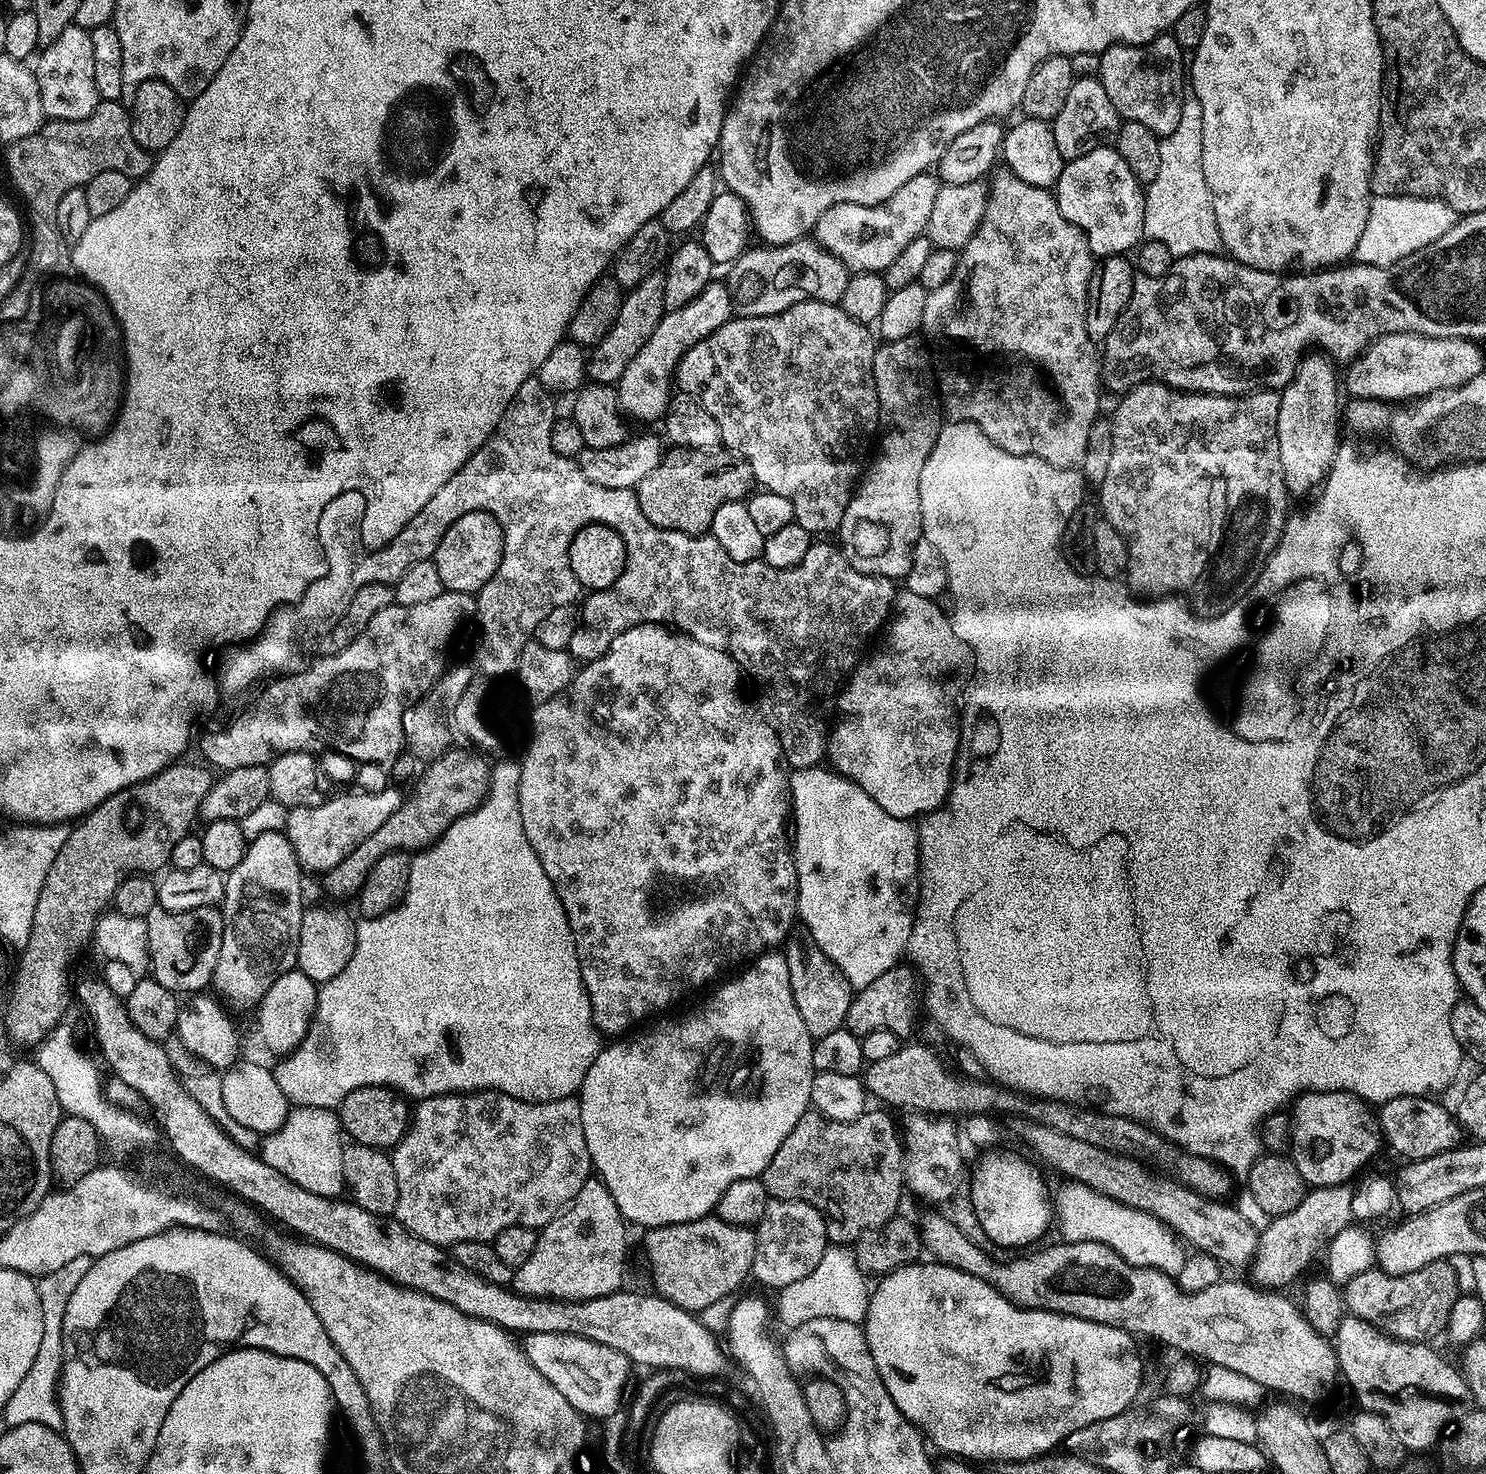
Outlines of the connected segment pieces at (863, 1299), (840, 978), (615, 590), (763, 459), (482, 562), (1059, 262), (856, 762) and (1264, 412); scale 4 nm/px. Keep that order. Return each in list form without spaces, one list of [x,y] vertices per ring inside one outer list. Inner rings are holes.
[[[830,1246],[806,1278],[798,1278],[798,1282],[790,1282],[790,1286],[779,1289],[774,1316],[788,1330],[802,1326],[802,1322],[814,1322],[814,1318],[834,1318],[860,1324],[868,1312],[869,1295],[870,1280],[858,1266],[855,1251],[848,1246]]]
[[[794,938],[787,943],[786,949],[784,957],[787,970],[790,971],[791,992],[794,994],[798,1012],[806,1023],[807,1032],[814,1040],[817,1040],[843,1027],[854,989],[846,976],[842,974],[842,970],[838,969],[838,966],[823,951],[811,948],[809,943],[804,944]]]
[[[626,552],[626,566],[614,586],[591,592],[585,600],[580,609],[580,625],[571,635],[567,647],[577,661],[588,663],[597,660],[608,652],[618,635],[636,625],[652,624],[652,616],[644,616],[644,572],[636,572],[636,568],[632,568],[632,552]]]
[[[803,300],[778,314],[736,316],[726,321],[722,326],[718,326],[718,330],[714,330],[714,334],[702,338],[702,342],[698,342],[694,346],[690,346],[690,350],[686,350],[679,366],[676,367],[674,384],[683,395],[697,400],[714,417],[714,422],[718,422],[721,445],[727,451],[736,453],[747,462],[752,471],[753,481],[763,491],[779,494],[782,498],[790,501],[790,506],[794,506],[795,523],[801,524],[807,532],[813,534],[819,534],[819,532],[835,533],[842,522],[842,514],[846,514],[846,506],[865,471],[866,461],[869,459],[868,443],[871,440],[873,443],[878,432],[880,407],[878,406],[878,390],[874,382],[877,351],[878,340],[873,329],[869,325],[850,318],[850,314],[846,314],[846,310],[842,310],[839,304]]]
[[[467,512],[462,514],[442,534],[442,542],[438,542],[434,561],[438,574],[442,577],[445,589],[449,592],[467,592],[476,594],[494,577],[503,556],[503,530],[498,521],[489,512]]]
[[[996,170],[991,173],[986,184],[984,216],[976,233],[959,249],[958,256],[960,261],[949,274],[948,280],[942,281],[936,289],[933,287],[928,293],[922,329],[927,343],[934,349],[935,359],[952,368],[952,372],[946,373],[944,377],[941,375],[938,380],[943,411],[947,415],[949,412],[952,420],[969,420],[971,424],[977,424],[999,448],[1010,454],[1037,456],[1059,468],[1080,466],[1086,452],[1090,428],[1101,415],[1100,392],[1102,393],[1102,360],[1098,355],[1098,344],[1090,338],[1090,334],[1086,334],[1088,285],[1092,283],[1094,275],[1094,257],[1083,230],[1074,226],[1074,222],[1067,220],[1062,210],[1058,210],[1056,197],[1049,189],[1030,186],[1030,182],[1022,182],[1022,178],[1018,178],[1013,172]]]
[[[907,590],[895,593],[890,619],[879,637],[880,645],[873,656],[865,655],[852,669],[838,696],[838,719],[828,734],[826,756],[832,759],[831,767],[862,786],[886,814],[907,821],[912,816],[927,816],[948,799],[956,751],[960,748],[958,701],[966,688],[970,653],[968,644],[954,634],[949,613],[938,605],[936,600],[922,598],[922,594]]]
[[[1145,382],[1119,397],[1120,405],[1110,414],[1113,430],[1110,466],[1106,478],[1098,487],[1100,500],[1098,508],[1103,519],[1108,521],[1126,542],[1128,570],[1126,584],[1133,593],[1144,598],[1183,598],[1197,616],[1221,616],[1235,604],[1240,603],[1254,582],[1260,577],[1264,564],[1272,557],[1276,543],[1284,532],[1284,521],[1290,515],[1288,501],[1290,495],[1282,474],[1282,461],[1279,457],[1278,412],[1280,392],[1265,390],[1249,392],[1246,396],[1208,396],[1205,392],[1181,392],[1159,382]]]

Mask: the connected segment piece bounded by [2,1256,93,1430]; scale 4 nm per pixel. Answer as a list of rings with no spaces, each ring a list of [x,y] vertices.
[[[83,1256],[66,1262],[66,1266],[54,1270],[50,1274],[36,1280],[38,1302],[42,1302],[42,1342],[38,1346],[38,1354],[30,1366],[26,1378],[18,1385],[18,1390],[10,1394],[10,1402],[2,1409],[4,1424],[7,1427],[22,1426],[26,1422],[38,1422],[42,1426],[63,1429],[60,1402],[58,1399],[58,1383],[60,1381],[60,1367],[64,1365],[64,1351],[62,1350],[62,1318],[66,1318],[66,1302],[70,1302],[70,1294],[74,1294],[78,1282],[90,1270],[93,1257]]]

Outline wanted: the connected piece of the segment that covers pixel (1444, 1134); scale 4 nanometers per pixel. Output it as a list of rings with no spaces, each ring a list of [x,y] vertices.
[[[1403,1096],[1402,1098],[1390,1098],[1383,1101],[1378,1108],[1378,1119],[1380,1122],[1380,1130],[1383,1139],[1396,1152],[1401,1152],[1404,1155],[1405,1161],[1421,1160],[1422,1158],[1430,1158],[1430,1154],[1438,1154],[1445,1152],[1451,1148],[1457,1147],[1462,1128],[1454,1119],[1453,1113],[1447,1112],[1440,1104],[1435,1104],[1435,1099],[1428,1096]]]

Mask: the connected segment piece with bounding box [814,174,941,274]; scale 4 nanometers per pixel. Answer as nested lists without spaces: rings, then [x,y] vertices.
[[[925,174],[910,178],[902,190],[898,190],[886,202],[874,206],[861,204],[835,204],[818,218],[814,229],[815,243],[824,251],[838,258],[849,273],[878,272],[885,268],[914,242],[914,238],[925,235],[930,209],[938,196],[941,181],[935,175]]]

